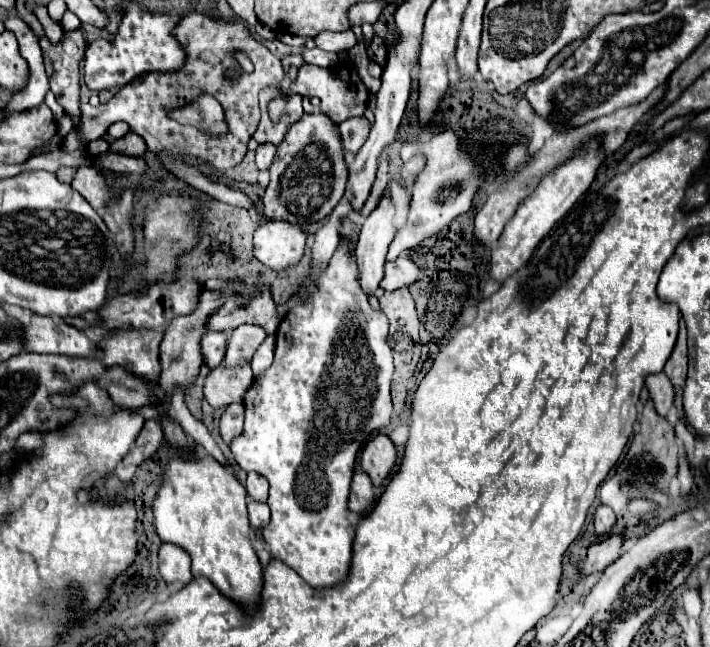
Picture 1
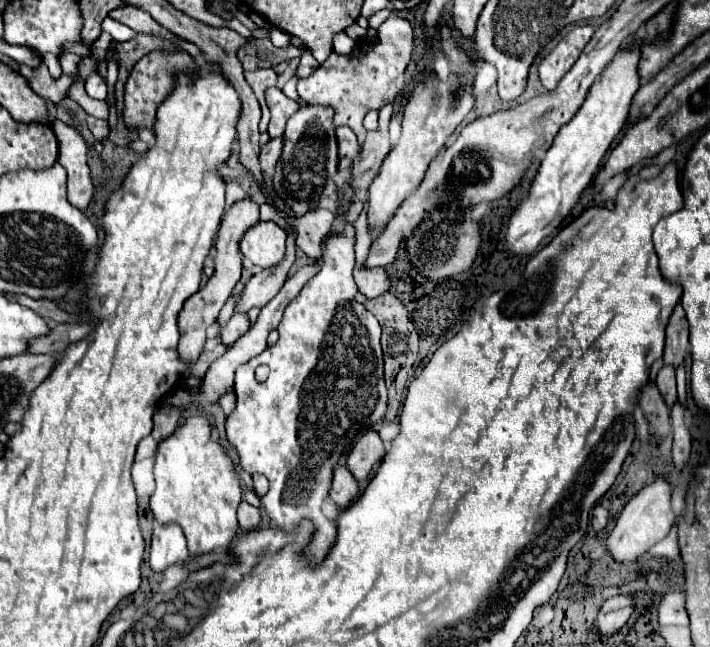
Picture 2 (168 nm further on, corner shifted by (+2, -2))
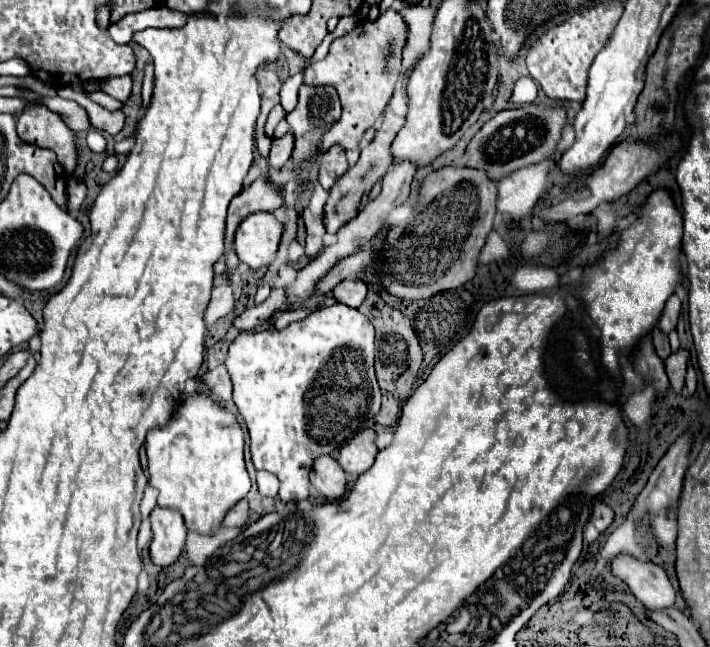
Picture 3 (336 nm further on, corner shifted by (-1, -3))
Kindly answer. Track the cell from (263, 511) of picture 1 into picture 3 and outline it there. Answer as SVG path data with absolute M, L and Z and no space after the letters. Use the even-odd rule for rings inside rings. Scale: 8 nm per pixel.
M243 499L227 513L223 525L225 527L245 527L247 523L249 523L249 503L247 499Z

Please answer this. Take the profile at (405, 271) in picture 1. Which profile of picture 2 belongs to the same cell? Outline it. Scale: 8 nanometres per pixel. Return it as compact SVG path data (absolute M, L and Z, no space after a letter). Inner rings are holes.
M356 268L354 280L356 280L358 292L364 294L366 298L376 298L382 292L386 292L390 286L390 278L384 268Z

